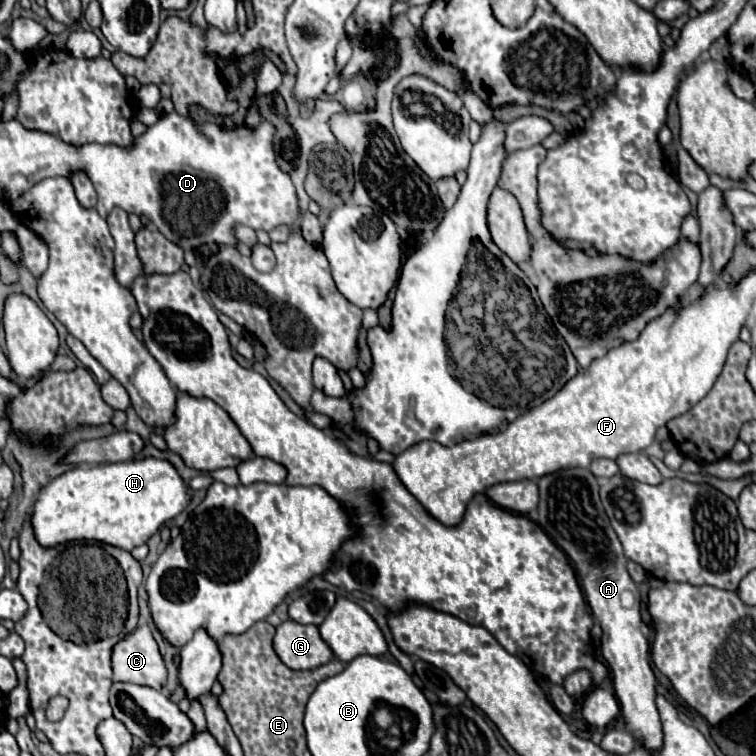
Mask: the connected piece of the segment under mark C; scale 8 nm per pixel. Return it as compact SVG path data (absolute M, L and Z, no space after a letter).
M149 626L135 628L113 648L113 678L161 690L167 682L167 666Z

